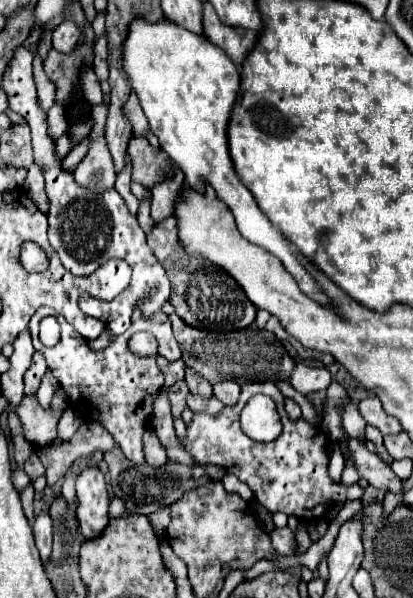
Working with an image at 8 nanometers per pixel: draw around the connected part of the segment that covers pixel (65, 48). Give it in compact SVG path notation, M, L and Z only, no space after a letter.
M65 18L53 30L53 48L59 52L71 52L71 48L75 48L75 44L79 42L79 36L79 26L71 18Z

